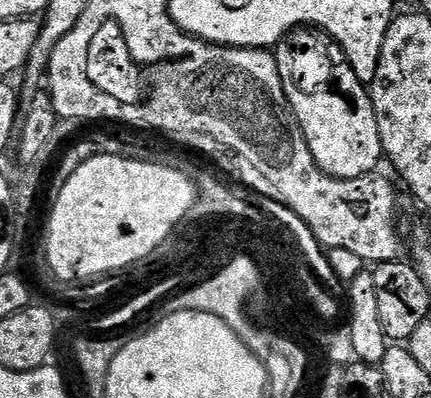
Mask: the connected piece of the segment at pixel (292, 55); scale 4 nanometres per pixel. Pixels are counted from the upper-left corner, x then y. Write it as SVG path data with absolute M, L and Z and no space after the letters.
M297 27L274 46L278 75L290 107L323 173L354 179L373 172L384 157L369 90L354 75L340 44L323 29Z

